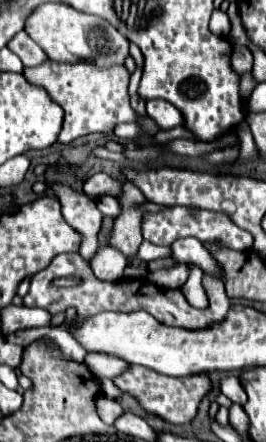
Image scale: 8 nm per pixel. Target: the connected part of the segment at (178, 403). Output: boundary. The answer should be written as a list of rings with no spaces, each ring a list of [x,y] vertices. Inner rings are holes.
[[[134,364],[130,365],[128,370],[125,370],[125,374],[119,374],[117,378],[113,378],[113,382],[119,390],[123,390],[125,394],[131,394],[147,414],[155,414],[169,424],[189,424],[189,422],[193,422],[195,416],[197,416],[201,400],[207,394],[213,392],[211,380],[203,373],[181,378],[170,377]]]

